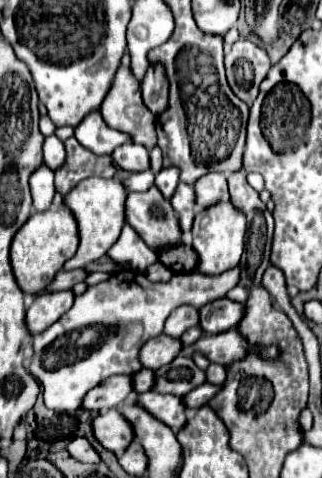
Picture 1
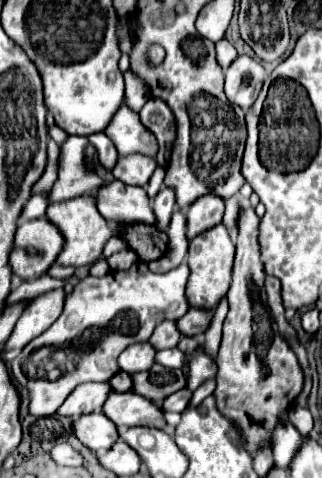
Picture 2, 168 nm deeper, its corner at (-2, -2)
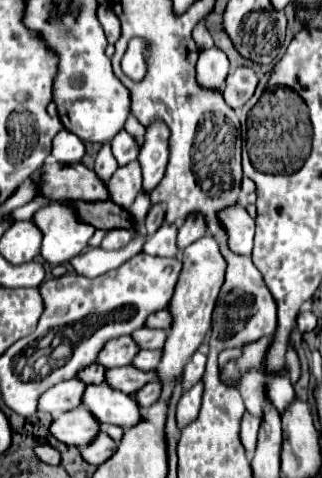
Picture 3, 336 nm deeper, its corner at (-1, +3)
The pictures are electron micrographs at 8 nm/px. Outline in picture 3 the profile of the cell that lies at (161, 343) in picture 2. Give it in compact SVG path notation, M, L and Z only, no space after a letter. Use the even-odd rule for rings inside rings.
M141 327L131 337L135 339L135 343L141 349L161 349L163 343L165 343L165 339L167 339L167 331L163 331L163 329L151 329L151 327Z

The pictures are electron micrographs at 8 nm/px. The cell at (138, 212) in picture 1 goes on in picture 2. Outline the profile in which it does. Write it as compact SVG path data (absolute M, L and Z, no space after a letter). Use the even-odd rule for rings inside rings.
M112 180L98 188L94 194L98 212L116 224L154 224L154 212L144 188L126 186L120 180Z

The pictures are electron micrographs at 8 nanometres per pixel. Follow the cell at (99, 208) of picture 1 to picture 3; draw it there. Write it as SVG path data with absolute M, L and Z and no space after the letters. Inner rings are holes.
M57 201L39 209L33 221L43 231L41 255L53 265L67 263L85 251L91 235L95 233L95 227L79 221L77 211L71 205Z

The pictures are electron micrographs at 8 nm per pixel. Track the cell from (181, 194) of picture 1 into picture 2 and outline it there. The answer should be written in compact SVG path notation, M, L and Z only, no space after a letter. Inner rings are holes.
M182 212L172 214L166 234L168 234L170 248L166 250L166 254L160 260L148 264L148 266L152 266L154 272L166 272L166 270L172 270L174 266L178 266L180 262L184 262L184 256L188 250L188 238L186 238L186 218Z

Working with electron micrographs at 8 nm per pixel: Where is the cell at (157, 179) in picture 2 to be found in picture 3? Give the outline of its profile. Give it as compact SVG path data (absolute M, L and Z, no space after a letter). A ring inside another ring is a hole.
M141 191L141 193L137 195L137 199L135 199L135 203L131 205L131 217L135 219L135 223L139 223L139 225L145 223L145 215L147 215L149 207L151 207L149 193L147 193L147 191Z

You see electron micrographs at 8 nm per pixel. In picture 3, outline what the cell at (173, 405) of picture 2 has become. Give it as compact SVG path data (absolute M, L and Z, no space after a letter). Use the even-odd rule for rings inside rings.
M159 381L145 385L145 387L135 395L135 399L137 399L139 407L141 407L143 411L145 411L147 407L151 407L151 403L155 403L155 399L159 399L159 391L161 391Z

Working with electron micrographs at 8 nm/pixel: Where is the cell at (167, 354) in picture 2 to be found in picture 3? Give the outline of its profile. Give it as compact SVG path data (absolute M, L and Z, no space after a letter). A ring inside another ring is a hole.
M143 349L143 351L139 351L139 355L133 359L133 365L135 365L137 369L141 369L141 371L153 371L153 369L159 365L159 355L163 355L161 349L159 349L159 351L147 351L147 349Z

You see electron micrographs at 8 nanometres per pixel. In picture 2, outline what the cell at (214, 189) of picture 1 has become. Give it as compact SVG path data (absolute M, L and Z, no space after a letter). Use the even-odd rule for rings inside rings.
M202 196L192 204L186 212L186 238L192 240L192 236L198 236L200 232L206 232L222 222L224 214L224 200L218 196Z

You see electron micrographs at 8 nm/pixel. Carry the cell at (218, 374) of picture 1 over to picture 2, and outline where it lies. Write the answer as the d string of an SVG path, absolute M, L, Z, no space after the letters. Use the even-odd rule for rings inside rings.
M206 380L204 384L200 384L196 390L194 390L194 394L192 394L192 398L190 398L190 404L188 404L188 408L194 408L194 406L198 406L206 396L210 396L212 392L214 392L214 386L216 386L216 382L214 380Z

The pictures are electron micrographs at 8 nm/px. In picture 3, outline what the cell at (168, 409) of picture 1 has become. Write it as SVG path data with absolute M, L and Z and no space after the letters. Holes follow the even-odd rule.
M107 383L87 385L83 405L99 419L99 423L113 423L119 427L133 427L141 419L139 405L133 395L123 395Z

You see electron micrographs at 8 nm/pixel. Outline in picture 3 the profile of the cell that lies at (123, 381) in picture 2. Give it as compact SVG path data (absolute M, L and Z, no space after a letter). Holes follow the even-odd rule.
M93 363L91 367L87 367L79 373L79 379L83 379L85 383L97 383L99 385L99 383L105 383L105 373L107 373L107 369L103 365Z

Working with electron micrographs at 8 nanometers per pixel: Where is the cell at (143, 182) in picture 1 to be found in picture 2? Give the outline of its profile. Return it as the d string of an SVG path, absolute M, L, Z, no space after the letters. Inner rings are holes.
M68 136L64 140L64 144L60 146L60 160L58 160L58 180L54 184L54 188L48 194L48 202L64 202L64 200L72 200L76 196L84 196L84 194L92 194L96 188L100 188L104 184L104 180L100 176L96 176L92 172L92 168L88 166L86 160L86 150L88 146L88 138L84 136Z

